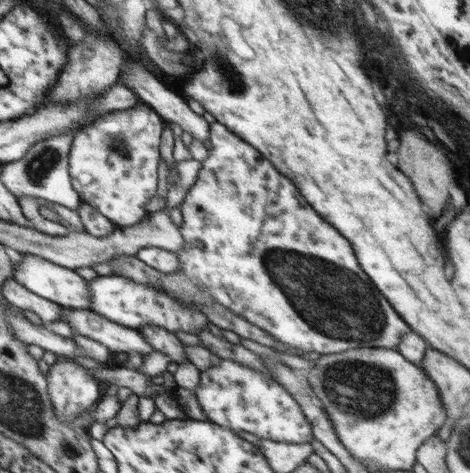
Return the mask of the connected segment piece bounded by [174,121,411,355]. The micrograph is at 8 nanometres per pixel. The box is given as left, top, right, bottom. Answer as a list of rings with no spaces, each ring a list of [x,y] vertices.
[[[215,121],[210,124],[210,138],[207,146],[209,149],[208,157],[202,161],[202,168],[198,172],[198,178],[194,181],[190,191],[184,196],[179,208],[182,211],[183,222],[179,227],[181,235],[184,238],[182,249],[178,250],[176,256],[180,260],[180,267],[176,269],[175,274],[182,274],[186,278],[196,280],[203,285],[203,290],[212,296],[218,304],[222,304],[228,310],[231,310],[236,316],[248,320],[258,328],[268,332],[274,338],[282,341],[287,346],[298,348],[303,352],[314,351],[321,355],[338,354],[339,352],[348,351],[355,348],[386,348],[397,350],[402,334],[411,330],[410,326],[400,318],[390,304],[382,298],[382,294],[374,288],[372,280],[367,274],[360,270],[357,256],[350,242],[334,230],[334,226],[326,224],[321,216],[318,216],[307,200],[302,198],[298,188],[282,176],[269,160],[262,158],[262,153],[256,148],[250,146],[245,140],[242,140],[235,132],[232,132],[224,124]]]

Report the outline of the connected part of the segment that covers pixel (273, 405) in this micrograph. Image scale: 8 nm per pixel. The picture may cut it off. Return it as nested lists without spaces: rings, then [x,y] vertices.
[[[220,360],[220,364],[200,370],[200,380],[194,393],[212,423],[232,431],[244,430],[258,438],[289,442],[292,444],[310,443],[313,432],[310,421],[296,399],[271,376],[256,372],[254,368],[238,364],[234,360]]]

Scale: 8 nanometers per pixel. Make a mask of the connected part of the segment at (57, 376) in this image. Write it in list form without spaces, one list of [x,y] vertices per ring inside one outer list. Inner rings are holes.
[[[56,361],[46,377],[48,396],[60,421],[72,421],[93,408],[102,397],[90,370],[72,361]]]

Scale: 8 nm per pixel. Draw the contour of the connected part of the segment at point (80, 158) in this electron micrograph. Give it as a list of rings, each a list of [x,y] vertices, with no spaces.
[[[144,102],[124,111],[106,113],[76,131],[69,156],[69,175],[81,200],[96,208],[117,228],[135,225],[146,217],[146,203],[157,194],[159,152],[164,120]]]

